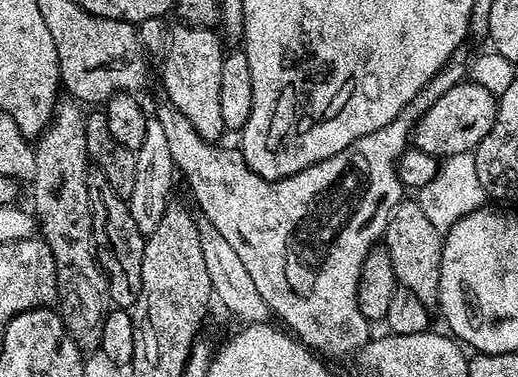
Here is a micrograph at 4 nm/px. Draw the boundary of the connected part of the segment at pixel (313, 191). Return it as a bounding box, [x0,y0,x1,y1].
[154,57,466,356]

